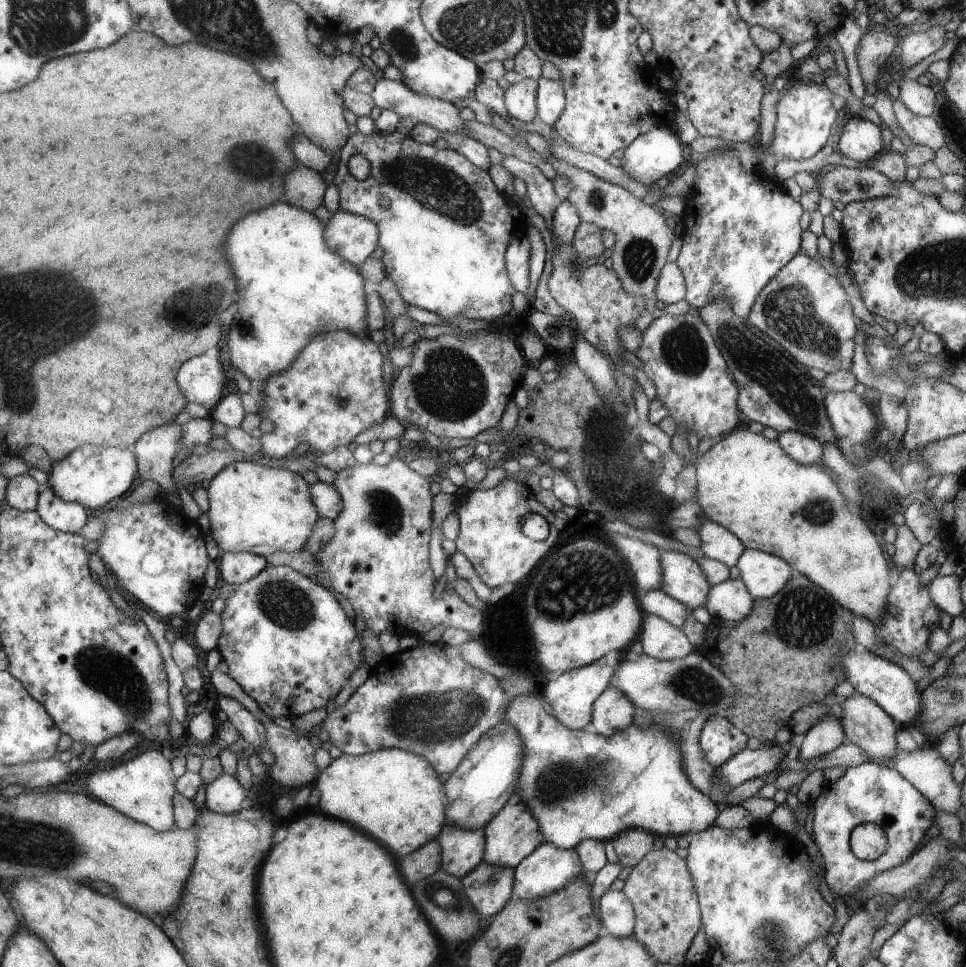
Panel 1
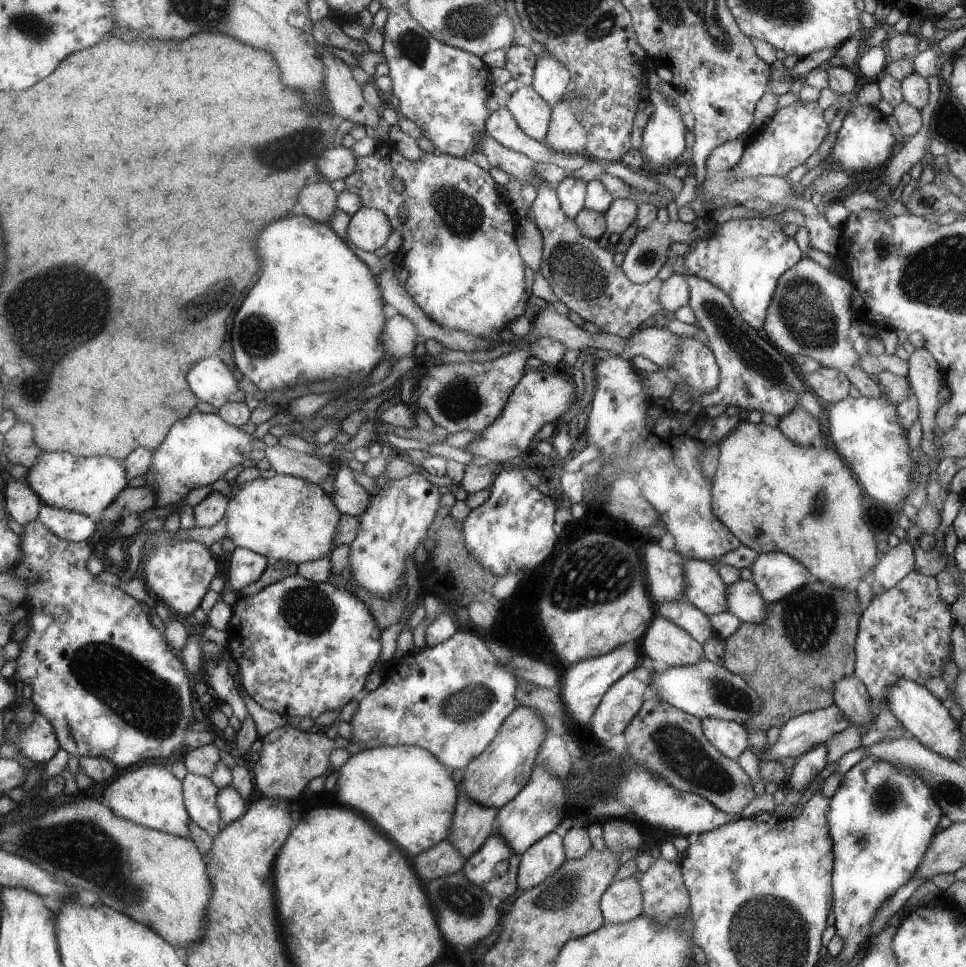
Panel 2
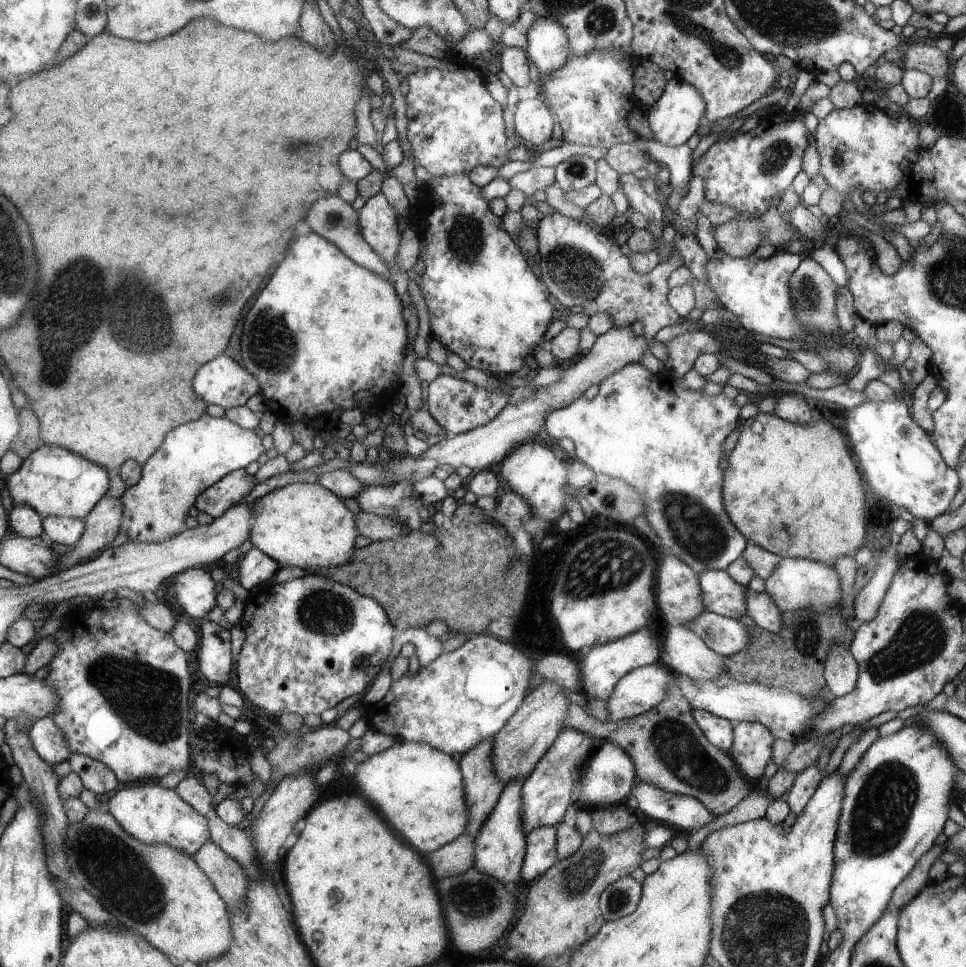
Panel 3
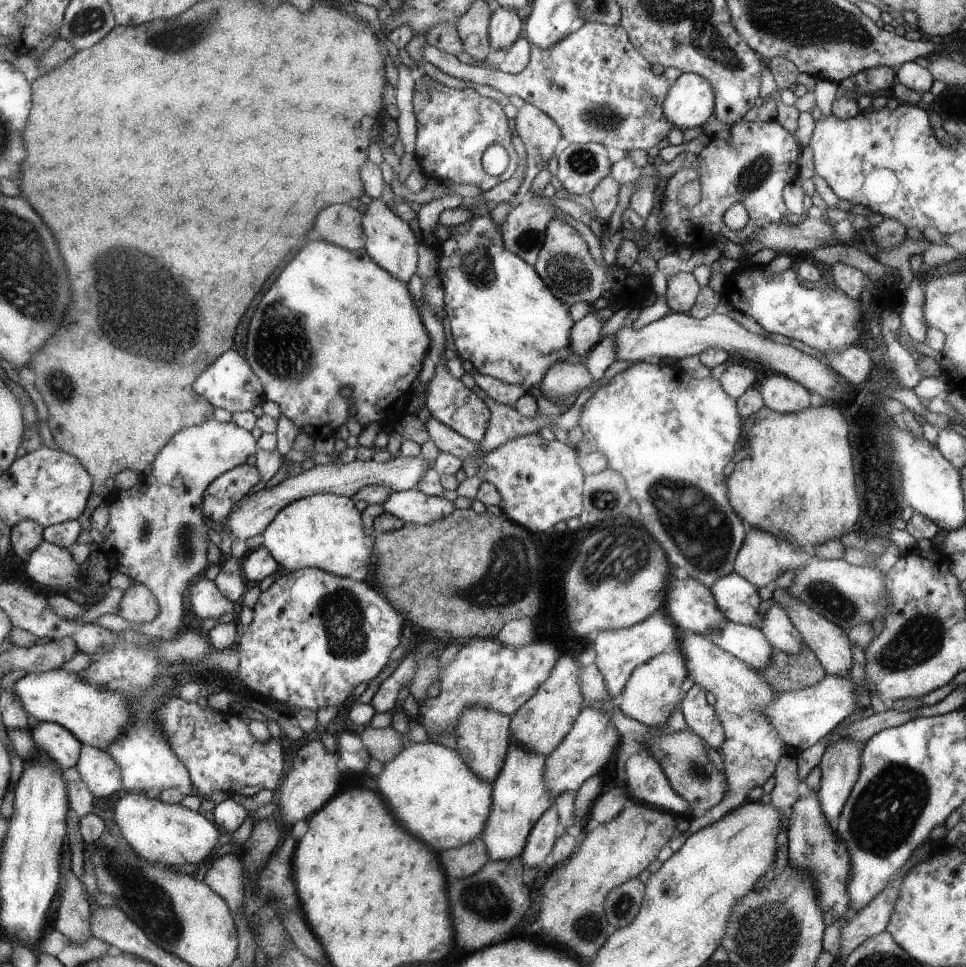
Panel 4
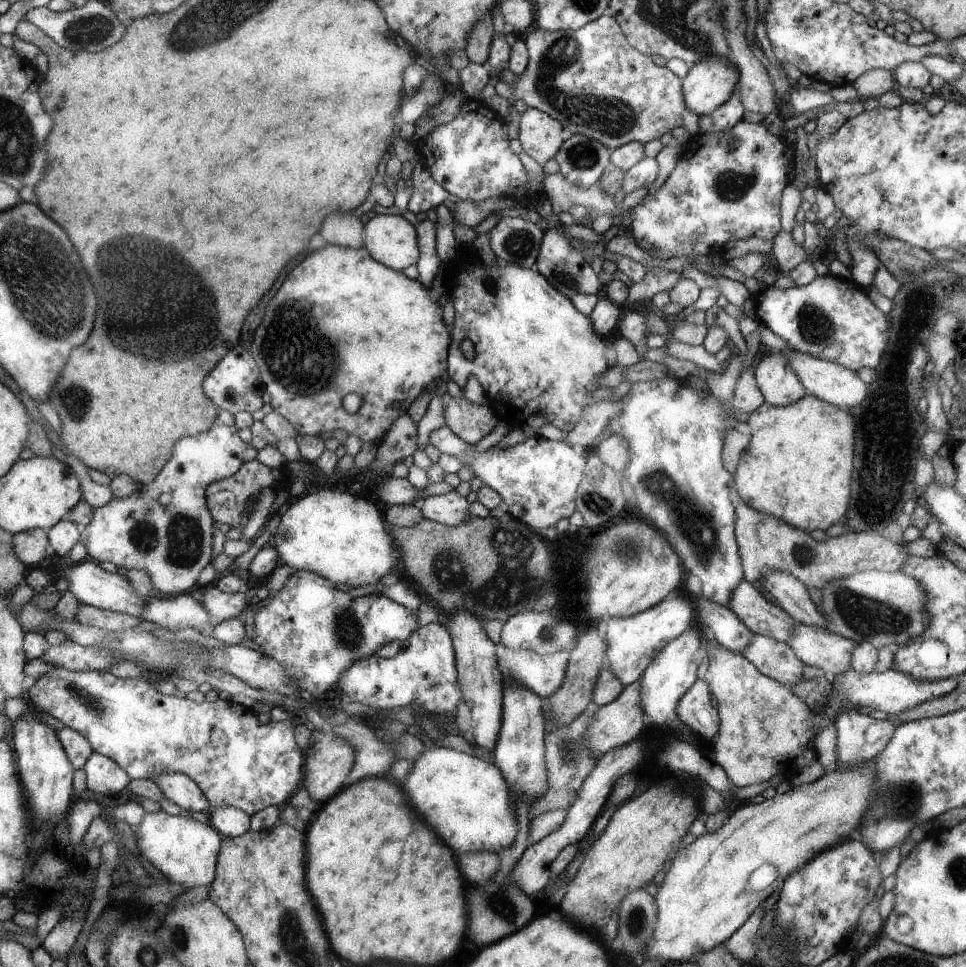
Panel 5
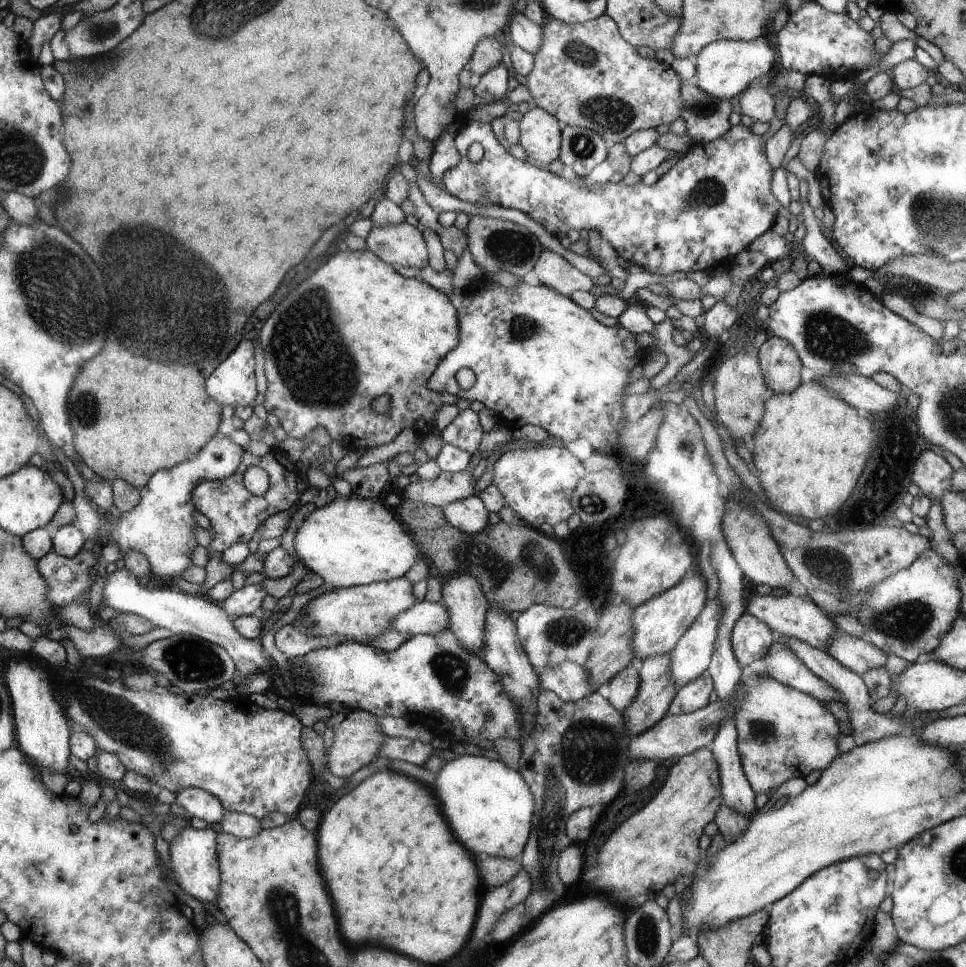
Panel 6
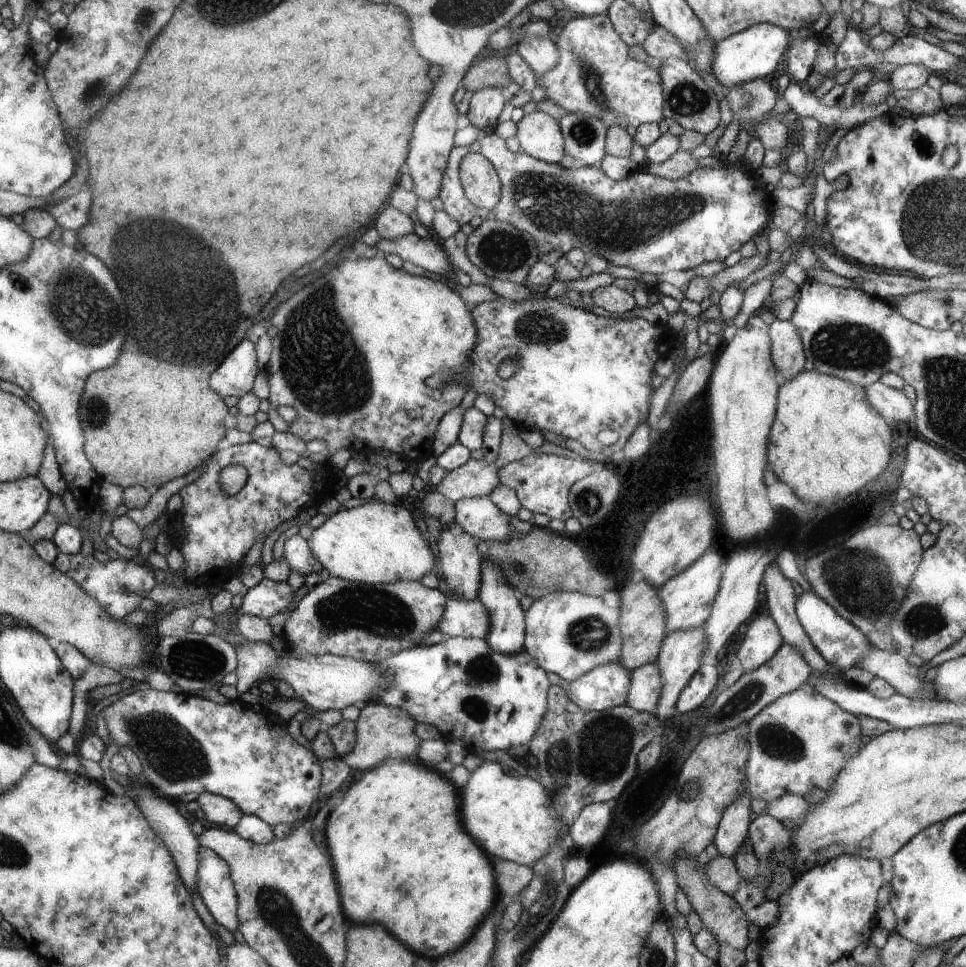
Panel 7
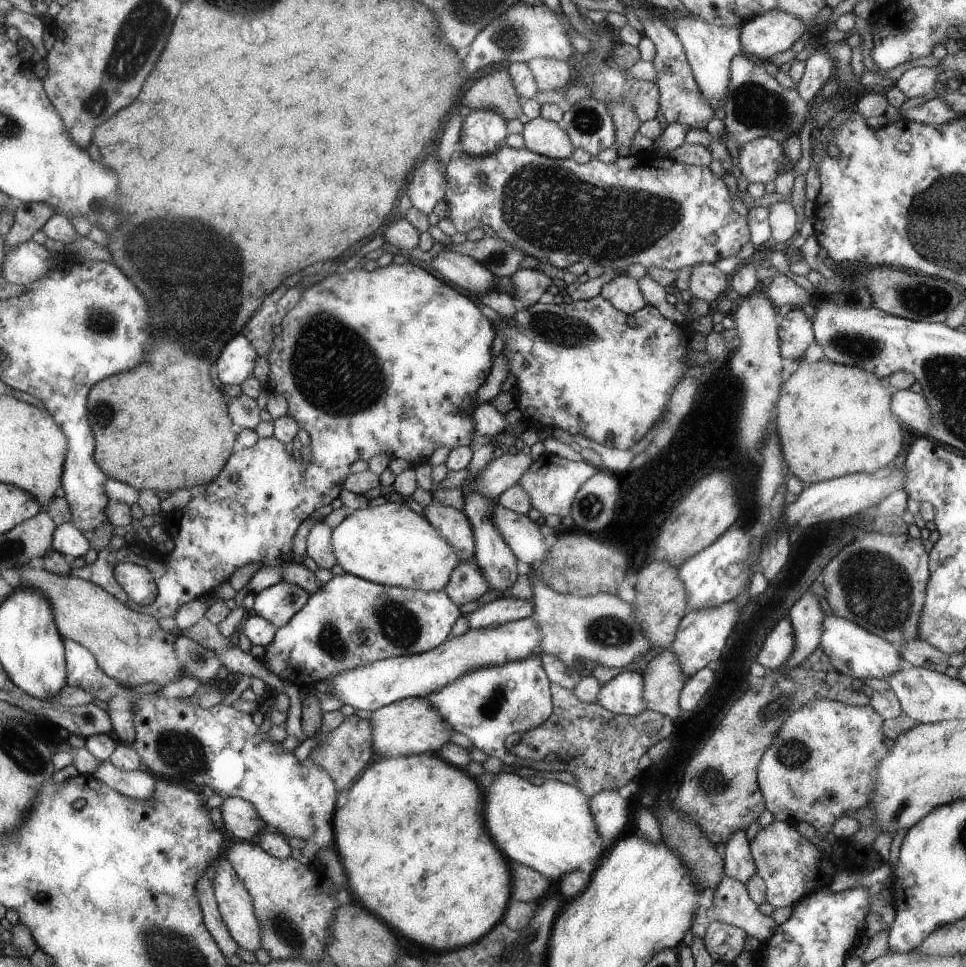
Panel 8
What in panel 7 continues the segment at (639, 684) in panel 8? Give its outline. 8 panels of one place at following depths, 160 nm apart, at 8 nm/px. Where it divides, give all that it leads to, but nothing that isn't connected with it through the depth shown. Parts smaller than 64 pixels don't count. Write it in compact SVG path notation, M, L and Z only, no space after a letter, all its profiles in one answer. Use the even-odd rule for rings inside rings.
M620 663L595 666L590 673L583 674L582 677L570 683L568 696L572 702L575 702L578 706L583 707L587 711L605 711L606 709L624 707L629 698L631 682L631 671Z

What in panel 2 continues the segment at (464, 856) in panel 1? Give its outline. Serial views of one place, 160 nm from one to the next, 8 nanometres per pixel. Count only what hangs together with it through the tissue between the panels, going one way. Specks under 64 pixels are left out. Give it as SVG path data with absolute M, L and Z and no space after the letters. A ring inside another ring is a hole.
M459 786L459 804L456 806L451 834L447 838L467 859L496 832L496 807L484 806L471 799Z

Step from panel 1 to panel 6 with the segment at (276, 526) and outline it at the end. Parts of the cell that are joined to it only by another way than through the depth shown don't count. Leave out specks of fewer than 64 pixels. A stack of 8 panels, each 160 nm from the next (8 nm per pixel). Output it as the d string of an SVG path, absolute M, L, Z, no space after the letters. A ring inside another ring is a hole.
M337 495L328 506L298 517L301 524L295 533L294 554L334 589L400 578L420 556L402 522L379 500Z

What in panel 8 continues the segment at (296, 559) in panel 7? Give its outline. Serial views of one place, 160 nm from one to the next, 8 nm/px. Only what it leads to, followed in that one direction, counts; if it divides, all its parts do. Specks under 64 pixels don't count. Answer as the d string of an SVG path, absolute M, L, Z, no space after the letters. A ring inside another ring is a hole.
M324 521L316 523L308 535L306 556L310 556L319 568L330 570L337 564L337 556L331 545L332 538L333 529L328 527Z

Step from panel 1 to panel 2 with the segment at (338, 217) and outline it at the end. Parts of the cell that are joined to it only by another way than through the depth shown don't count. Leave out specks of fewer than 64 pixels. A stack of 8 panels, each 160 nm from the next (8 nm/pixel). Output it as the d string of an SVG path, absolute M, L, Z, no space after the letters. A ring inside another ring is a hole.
M363 206L351 216L347 233L356 248L376 252L392 234L392 225L383 210Z

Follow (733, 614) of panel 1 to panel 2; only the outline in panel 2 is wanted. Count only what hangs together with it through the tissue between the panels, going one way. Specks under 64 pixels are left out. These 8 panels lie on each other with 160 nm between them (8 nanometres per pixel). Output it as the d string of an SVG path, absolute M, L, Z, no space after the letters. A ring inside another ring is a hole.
M736 581L727 590L728 612L742 623L762 625L768 618L768 602L754 581Z

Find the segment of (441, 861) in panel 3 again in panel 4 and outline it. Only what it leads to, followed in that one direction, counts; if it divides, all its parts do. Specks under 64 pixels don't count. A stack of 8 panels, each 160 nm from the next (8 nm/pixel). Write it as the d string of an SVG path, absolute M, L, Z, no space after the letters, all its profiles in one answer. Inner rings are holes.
M476 838L460 848L442 852L440 858L448 866L448 876L460 880L476 874L490 860L490 855L484 841Z

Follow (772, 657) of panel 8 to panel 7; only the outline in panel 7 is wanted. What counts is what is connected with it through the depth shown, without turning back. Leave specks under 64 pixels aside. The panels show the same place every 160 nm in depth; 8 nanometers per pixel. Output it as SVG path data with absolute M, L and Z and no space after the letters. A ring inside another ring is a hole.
M756 616L750 622L752 624L737 651L737 665L748 672L766 664L785 643L772 617Z

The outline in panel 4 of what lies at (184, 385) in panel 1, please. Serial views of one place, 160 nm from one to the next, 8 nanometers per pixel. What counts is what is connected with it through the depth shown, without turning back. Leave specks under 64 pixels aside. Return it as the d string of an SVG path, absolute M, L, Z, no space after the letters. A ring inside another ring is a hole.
M227 350L199 376L194 382L193 389L204 395L216 408L225 408L234 414L251 411L254 406L262 404L262 394L266 394L266 391L262 390L262 385L250 362L242 358L236 350Z

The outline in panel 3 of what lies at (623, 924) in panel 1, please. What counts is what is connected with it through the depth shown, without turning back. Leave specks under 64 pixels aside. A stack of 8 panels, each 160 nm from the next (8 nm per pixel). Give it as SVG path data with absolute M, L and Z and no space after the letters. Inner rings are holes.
M633 877L619 878L608 885L599 896L599 909L606 921L615 921L636 910L642 885Z

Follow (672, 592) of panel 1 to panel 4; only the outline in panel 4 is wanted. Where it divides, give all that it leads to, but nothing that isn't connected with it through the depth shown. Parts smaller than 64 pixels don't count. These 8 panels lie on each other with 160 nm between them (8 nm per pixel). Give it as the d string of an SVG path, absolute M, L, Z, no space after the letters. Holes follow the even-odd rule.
M736 572L719 578L711 586L716 604L728 621L760 629L764 615L758 608L763 601L758 590L759 587Z

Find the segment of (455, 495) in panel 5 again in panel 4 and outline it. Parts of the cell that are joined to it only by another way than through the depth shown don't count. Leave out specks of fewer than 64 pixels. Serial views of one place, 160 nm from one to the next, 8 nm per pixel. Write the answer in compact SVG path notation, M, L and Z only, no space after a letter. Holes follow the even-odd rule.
M414 489L394 491L382 504L385 512L401 518L405 523L430 524L443 519L455 509L446 497L430 496Z

